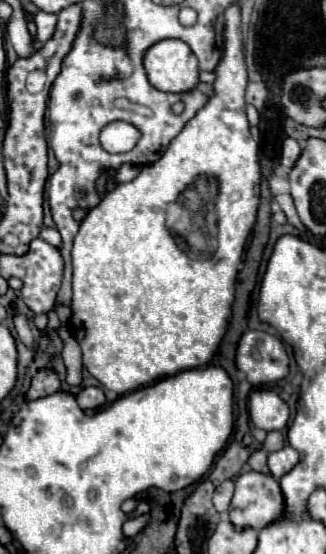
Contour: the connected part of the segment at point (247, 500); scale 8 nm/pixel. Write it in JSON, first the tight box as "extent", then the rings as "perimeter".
{"extent":[228,471,286,531],"perimeter":[[[248,471],[248,473],[238,475],[234,499],[230,503],[228,513],[230,513],[230,523],[234,525],[234,529],[262,531],[266,525],[280,521],[286,515],[286,503],[284,503],[278,479],[272,477],[270,473],[256,473],[256,471]]]}

